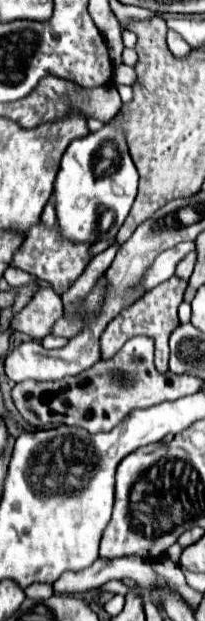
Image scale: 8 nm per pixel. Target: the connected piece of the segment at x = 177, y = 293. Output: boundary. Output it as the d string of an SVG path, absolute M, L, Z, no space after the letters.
M171 277L167 281L163 281L161 285L157 285L157 289L153 289L153 293L145 293L145 297L141 297L139 301L135 301L133 305L125 307L113 321L109 321L107 329L101 335L101 355L103 359L113 357L131 337L137 335L147 335L155 341L155 367L159 373L165 373L167 361L169 361L169 335L171 331L179 325L179 317L177 317L177 307L183 301L183 293L185 293L187 281L181 281L179 277Z

